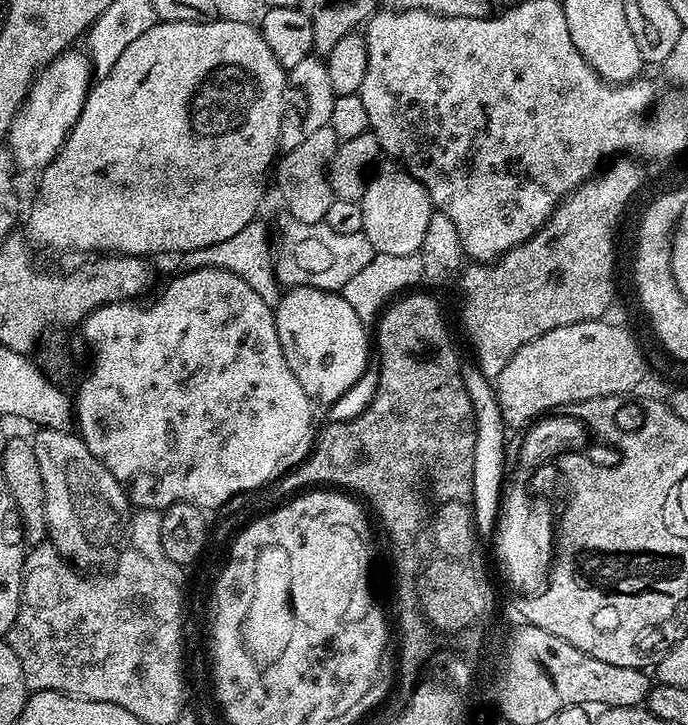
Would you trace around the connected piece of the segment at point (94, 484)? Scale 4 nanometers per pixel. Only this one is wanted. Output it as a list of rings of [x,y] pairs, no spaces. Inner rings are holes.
[[[41,428],[35,434],[34,455],[42,469],[42,486],[46,486],[47,539],[73,568],[107,569],[117,559],[126,540],[130,501],[124,487],[90,454],[86,442],[75,431]]]

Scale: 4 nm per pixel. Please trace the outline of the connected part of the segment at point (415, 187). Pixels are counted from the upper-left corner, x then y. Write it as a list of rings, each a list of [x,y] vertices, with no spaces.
[[[395,162],[385,165],[385,168],[377,167],[369,175],[364,195],[359,199],[364,236],[370,242],[373,253],[417,255],[434,211],[432,199],[426,186],[422,186],[422,182],[418,182],[418,178],[411,176],[405,168]]]

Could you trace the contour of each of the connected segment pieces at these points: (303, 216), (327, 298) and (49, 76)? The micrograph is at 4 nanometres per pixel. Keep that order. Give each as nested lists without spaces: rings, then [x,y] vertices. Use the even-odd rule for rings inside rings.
[[[330,127],[318,130],[307,136],[294,150],[284,152],[274,168],[274,180],[280,183],[280,192],[284,195],[284,204],[288,207],[287,215],[303,224],[321,223],[332,200],[332,187],[328,177],[328,167],[336,153],[338,141]]]
[[[305,286],[289,288],[283,294],[274,304],[276,329],[294,378],[298,378],[302,390],[317,405],[342,399],[368,368],[369,329],[340,292]]]
[[[74,51],[61,52],[37,72],[24,104],[12,120],[6,148],[17,169],[25,168],[33,174],[43,170],[60,153],[64,139],[70,134],[74,122],[78,122],[78,114],[82,114],[88,90],[94,83],[94,73],[87,51]]]

